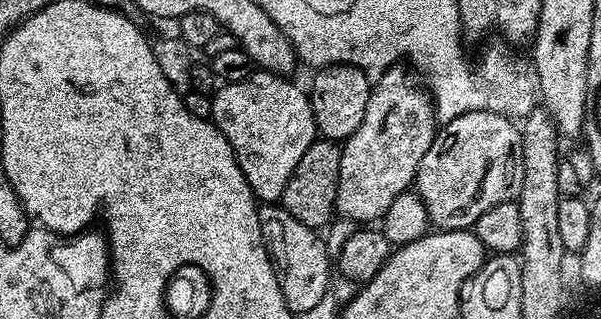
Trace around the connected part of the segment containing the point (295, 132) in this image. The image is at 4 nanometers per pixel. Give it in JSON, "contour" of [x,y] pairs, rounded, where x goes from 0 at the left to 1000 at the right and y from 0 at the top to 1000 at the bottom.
{"contour":[[[426,216],[409,254],[361,270],[353,298],[351,376],[389,467],[421,611],[439,643],[459,643],[471,627],[476,580],[489,530],[496,530],[496,505],[502,505],[502,480],[529,433],[514,288],[491,273],[486,254]]]}

